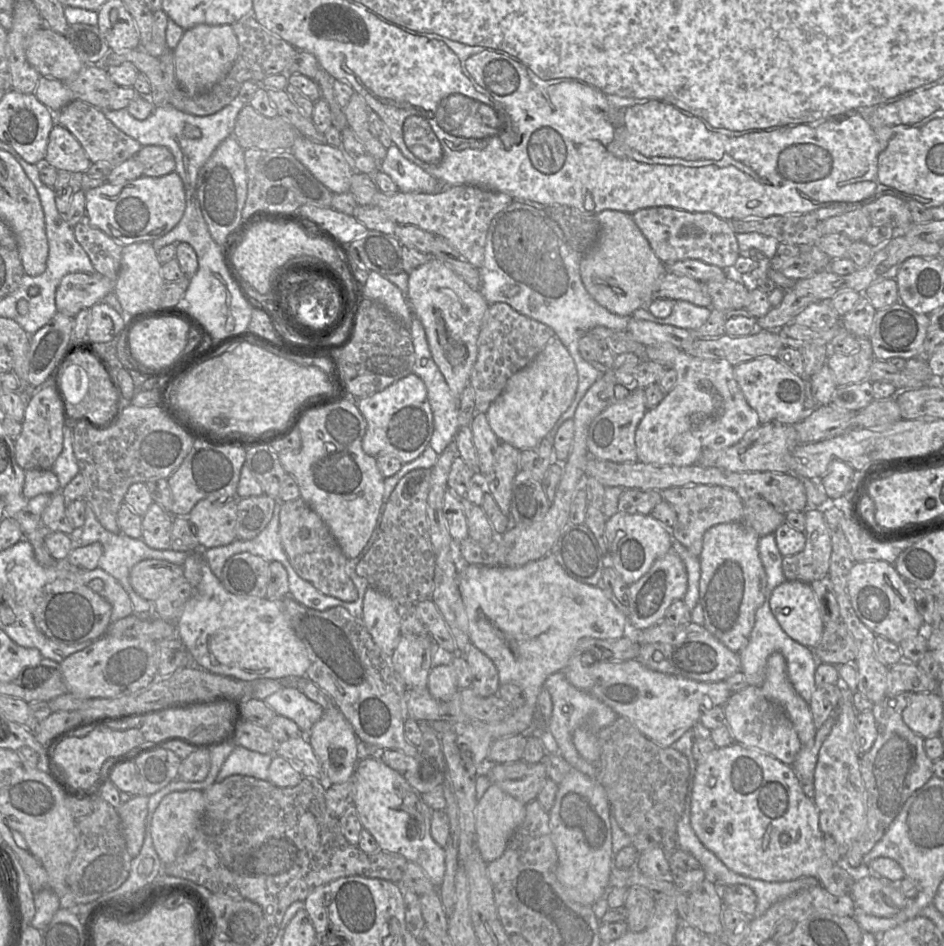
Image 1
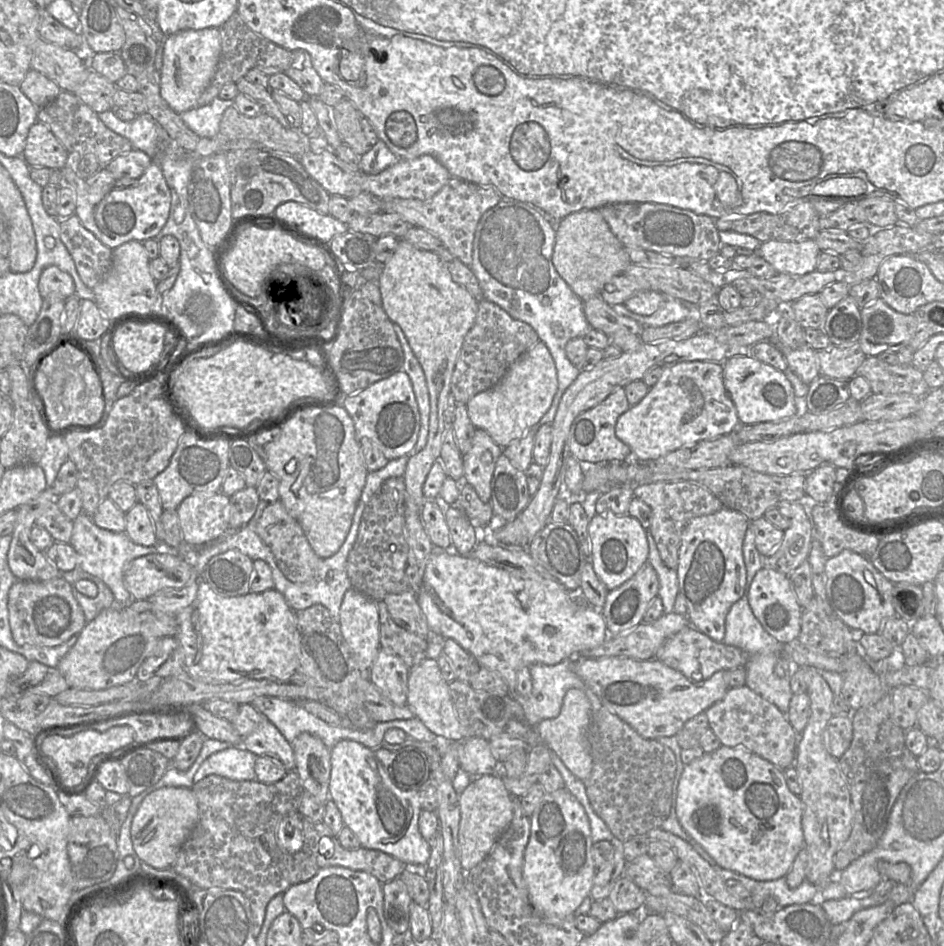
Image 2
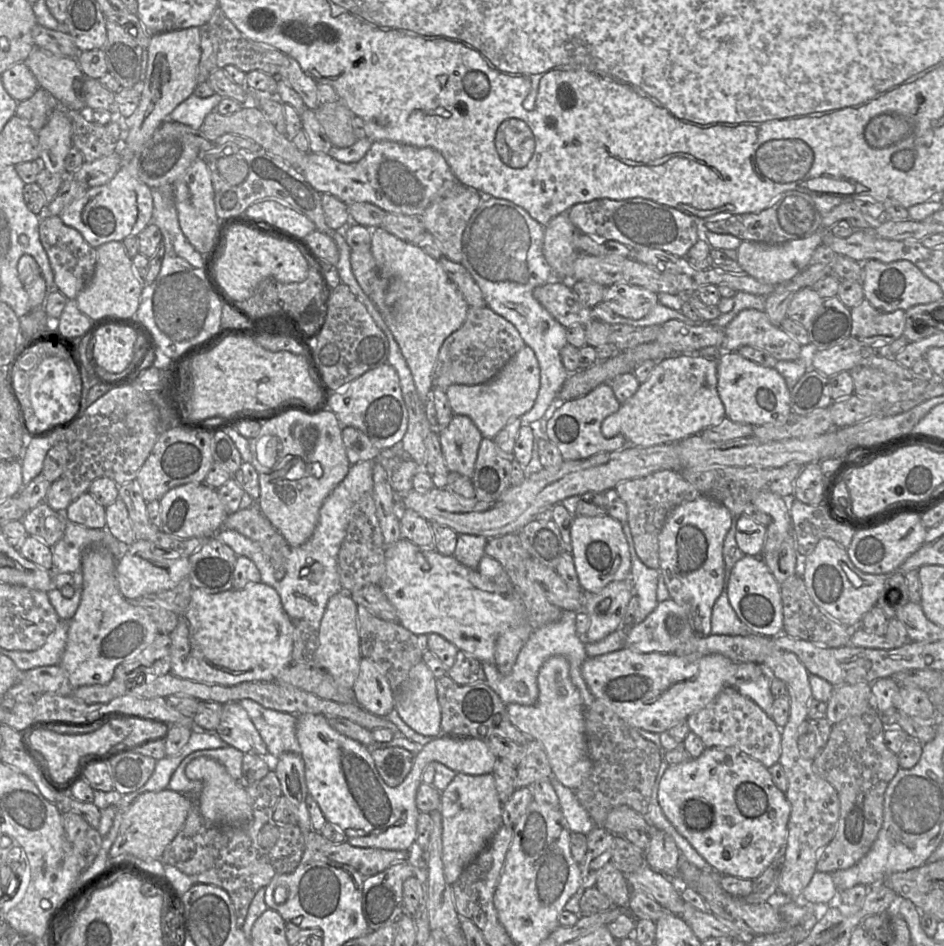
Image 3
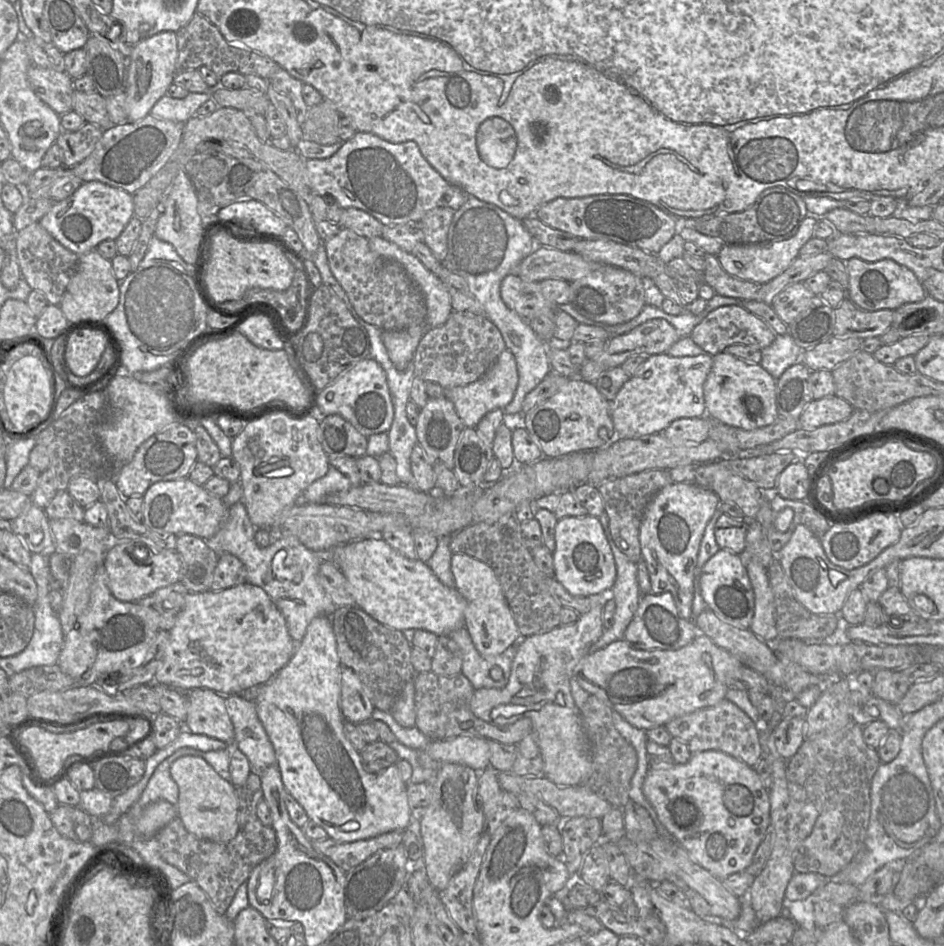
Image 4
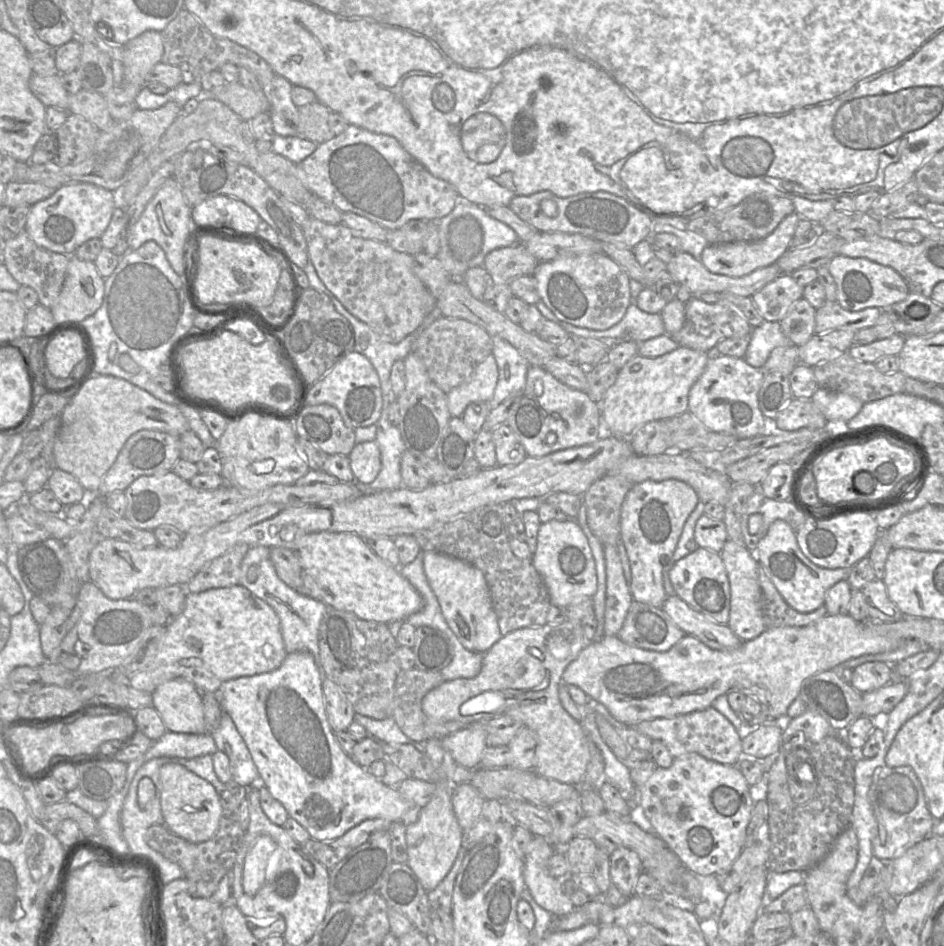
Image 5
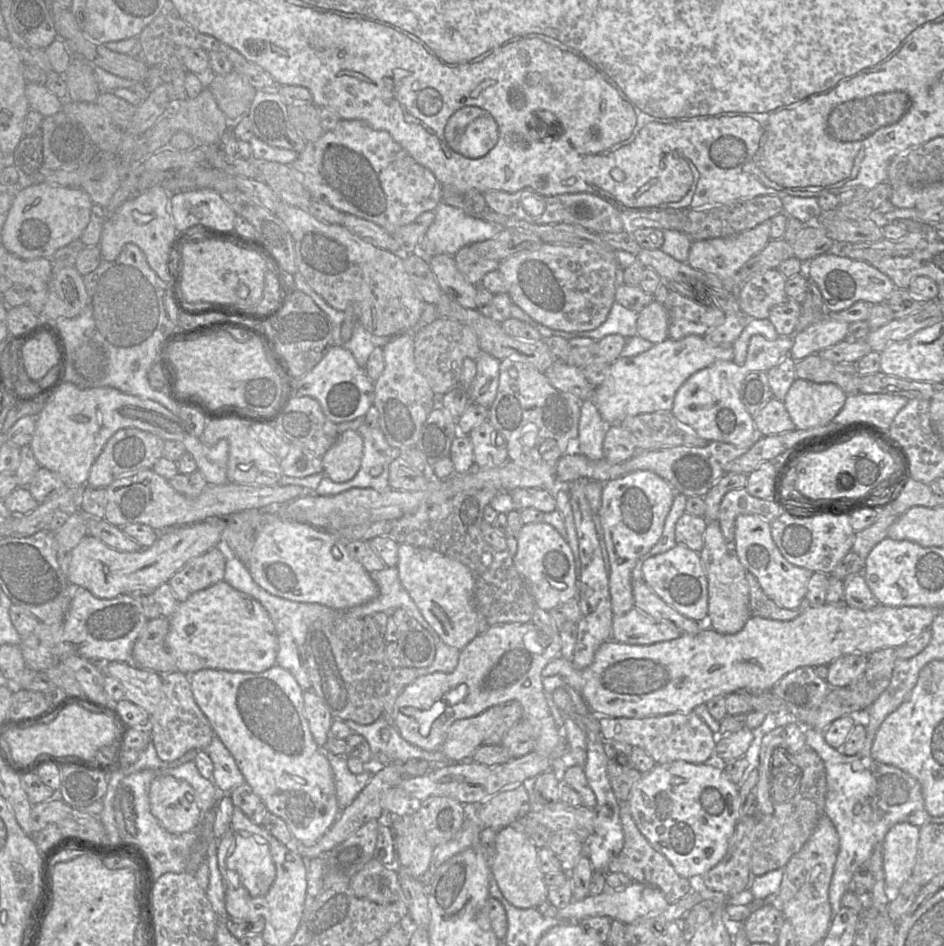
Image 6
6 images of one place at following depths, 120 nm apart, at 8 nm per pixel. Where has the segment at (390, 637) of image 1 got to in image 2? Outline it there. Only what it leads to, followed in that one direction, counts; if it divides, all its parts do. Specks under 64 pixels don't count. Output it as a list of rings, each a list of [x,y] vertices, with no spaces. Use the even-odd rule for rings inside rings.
[[[349,589],[341,603],[339,622],[363,677],[370,679],[371,666],[381,649],[378,601]]]

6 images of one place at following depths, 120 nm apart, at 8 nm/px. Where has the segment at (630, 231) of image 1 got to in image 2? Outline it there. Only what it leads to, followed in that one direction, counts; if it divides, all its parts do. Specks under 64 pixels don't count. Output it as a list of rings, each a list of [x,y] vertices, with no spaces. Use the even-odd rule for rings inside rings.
[[[598,209],[574,212],[557,223],[552,262],[561,278],[582,300],[599,296],[606,283],[624,274],[632,264],[625,246],[612,233]]]

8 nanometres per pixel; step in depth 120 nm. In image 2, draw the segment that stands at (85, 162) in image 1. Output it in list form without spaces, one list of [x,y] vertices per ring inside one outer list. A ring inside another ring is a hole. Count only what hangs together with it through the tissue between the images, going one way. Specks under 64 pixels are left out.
[[[36,122],[29,130],[22,158],[30,167],[61,170],[69,154],[45,124]]]

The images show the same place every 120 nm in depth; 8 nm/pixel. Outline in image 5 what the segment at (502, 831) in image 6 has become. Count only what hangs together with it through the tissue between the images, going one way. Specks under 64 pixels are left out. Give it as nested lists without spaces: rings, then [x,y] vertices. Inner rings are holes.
[[[534,836],[523,852],[523,877],[526,890],[541,908],[563,916],[577,907],[564,893],[560,881],[548,873],[547,862],[554,852],[550,839]]]

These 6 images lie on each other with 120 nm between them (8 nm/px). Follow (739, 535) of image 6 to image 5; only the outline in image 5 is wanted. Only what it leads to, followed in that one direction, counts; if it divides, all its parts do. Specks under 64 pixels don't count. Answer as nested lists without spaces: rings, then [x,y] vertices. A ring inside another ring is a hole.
[[[776,520],[770,525],[756,546],[755,556],[787,604],[802,613],[822,607],[827,591],[837,582],[846,580],[851,568],[828,569],[814,564],[801,551],[795,529],[782,520]]]

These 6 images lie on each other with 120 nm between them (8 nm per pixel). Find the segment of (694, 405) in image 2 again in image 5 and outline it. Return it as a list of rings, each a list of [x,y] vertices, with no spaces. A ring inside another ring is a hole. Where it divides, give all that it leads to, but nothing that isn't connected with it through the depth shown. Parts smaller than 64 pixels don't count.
[[[680,345],[659,357],[634,356],[619,369],[615,383],[606,391],[600,403],[602,416],[612,433],[629,437],[638,428],[688,411],[689,391],[705,370],[711,352]]]

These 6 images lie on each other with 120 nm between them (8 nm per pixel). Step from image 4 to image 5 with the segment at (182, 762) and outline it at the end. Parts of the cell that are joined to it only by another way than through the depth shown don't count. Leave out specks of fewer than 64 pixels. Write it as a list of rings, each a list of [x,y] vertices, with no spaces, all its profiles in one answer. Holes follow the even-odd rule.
[[[178,763],[160,768],[161,811],[166,827],[176,836],[192,842],[206,842],[216,834],[222,813],[220,796],[206,780]]]

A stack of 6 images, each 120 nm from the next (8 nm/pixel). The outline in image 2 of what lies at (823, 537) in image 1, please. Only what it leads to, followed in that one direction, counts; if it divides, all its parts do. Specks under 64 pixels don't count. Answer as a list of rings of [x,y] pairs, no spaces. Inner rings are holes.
[[[783,501],[776,508],[790,521],[790,526],[784,531],[780,546],[764,556],[763,566],[789,575],[808,560],[813,541],[813,525],[800,502]]]

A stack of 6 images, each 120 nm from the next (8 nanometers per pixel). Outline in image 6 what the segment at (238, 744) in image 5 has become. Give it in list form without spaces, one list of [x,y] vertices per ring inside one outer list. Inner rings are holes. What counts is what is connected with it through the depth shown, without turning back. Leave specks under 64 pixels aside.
[[[213,736],[204,750],[213,763],[211,781],[220,793],[229,794],[233,789],[245,784],[233,756],[219,738]]]

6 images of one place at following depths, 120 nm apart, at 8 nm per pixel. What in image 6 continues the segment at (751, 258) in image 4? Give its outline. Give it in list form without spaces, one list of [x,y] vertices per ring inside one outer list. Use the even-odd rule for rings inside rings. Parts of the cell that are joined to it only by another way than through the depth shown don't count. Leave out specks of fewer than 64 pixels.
[[[764,222],[731,237],[695,240],[691,245],[687,263],[696,270],[715,275],[720,279],[728,279],[737,274],[771,240],[769,222]]]

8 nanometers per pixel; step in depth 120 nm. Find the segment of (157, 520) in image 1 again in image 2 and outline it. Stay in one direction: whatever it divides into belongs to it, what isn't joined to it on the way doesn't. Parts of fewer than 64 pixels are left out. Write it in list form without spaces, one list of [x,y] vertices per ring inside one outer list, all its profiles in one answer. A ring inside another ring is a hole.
[[[136,503],[125,513],[125,518],[125,534],[134,543],[147,547],[158,544],[159,541],[156,536],[154,523],[147,508],[143,504]]]

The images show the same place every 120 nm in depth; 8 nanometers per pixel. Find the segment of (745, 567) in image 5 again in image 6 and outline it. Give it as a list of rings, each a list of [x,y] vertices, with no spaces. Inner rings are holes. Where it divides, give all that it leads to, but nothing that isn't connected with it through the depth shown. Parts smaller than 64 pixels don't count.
[[[708,522],[704,533],[704,545],[699,554],[708,579],[709,599],[707,618],[698,622],[702,623],[704,629],[711,628],[722,634],[736,634],[752,616],[747,571],[736,556],[733,543],[725,540],[718,522]]]

